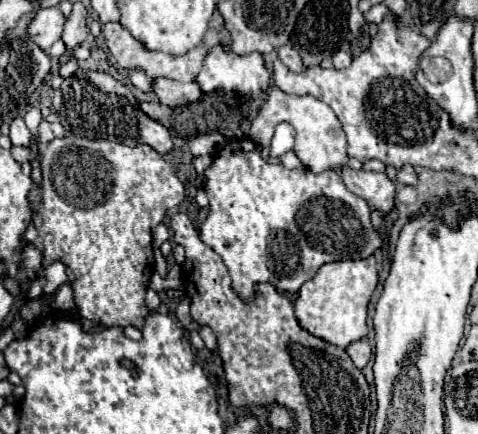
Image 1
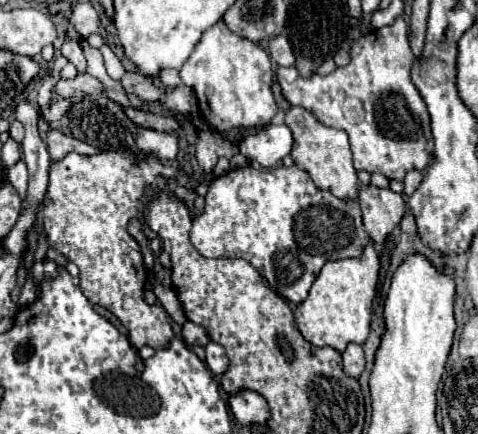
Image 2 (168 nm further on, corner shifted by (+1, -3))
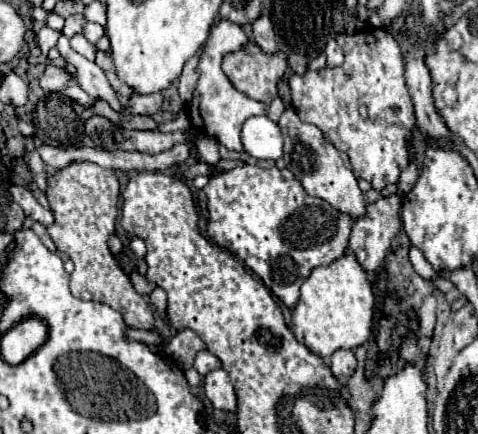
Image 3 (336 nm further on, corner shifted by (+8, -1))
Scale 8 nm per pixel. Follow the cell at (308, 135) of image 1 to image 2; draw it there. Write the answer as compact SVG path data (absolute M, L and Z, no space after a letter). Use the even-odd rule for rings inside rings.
M291 106L287 110L285 124L293 132L293 140L295 140L291 158L299 168L303 168L311 176L315 186L319 190L331 192L333 196L337 196L341 200L355 200L359 194L359 180L357 180L357 172L351 162L347 134L343 130L323 126L309 110L305 110L301 106Z

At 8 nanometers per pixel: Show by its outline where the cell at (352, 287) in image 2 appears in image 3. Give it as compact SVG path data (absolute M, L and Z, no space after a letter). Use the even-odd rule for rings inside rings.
M348 252L328 266L314 268L300 292L302 296L292 310L290 330L298 342L306 344L320 358L332 356L332 352L338 348L352 350L370 338L374 296L368 274L354 254Z

